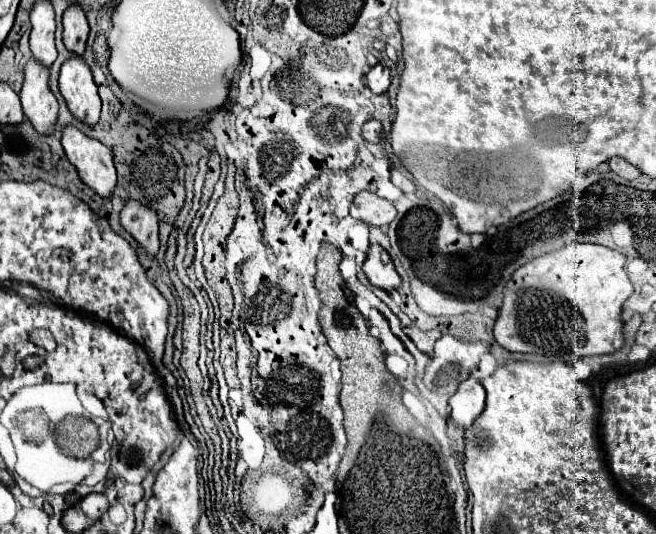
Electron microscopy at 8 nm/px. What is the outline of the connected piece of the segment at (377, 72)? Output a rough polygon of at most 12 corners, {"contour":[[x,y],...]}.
{"contour":[[384,64],[368,72],[368,88],[384,94],[390,88],[390,68]]}

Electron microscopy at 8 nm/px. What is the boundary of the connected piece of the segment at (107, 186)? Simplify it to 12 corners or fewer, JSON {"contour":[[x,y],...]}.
{"contour":[[72,124],[62,148],[100,196],[116,186],[114,154]]}

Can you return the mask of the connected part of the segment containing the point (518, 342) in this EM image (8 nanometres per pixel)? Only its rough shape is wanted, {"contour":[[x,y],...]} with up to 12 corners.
{"contour":[[568,244],[504,286],[510,352],[612,354],[626,256]]}

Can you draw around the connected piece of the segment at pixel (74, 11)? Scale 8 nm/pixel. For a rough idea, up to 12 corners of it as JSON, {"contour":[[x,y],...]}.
{"contour":[[80,4],[64,12],[64,46],[84,54],[88,20]]}

